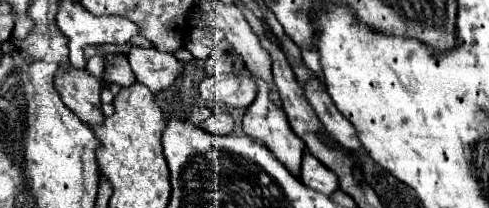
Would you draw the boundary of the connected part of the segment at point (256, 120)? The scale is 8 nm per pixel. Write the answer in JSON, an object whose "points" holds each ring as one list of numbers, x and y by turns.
{"points":[[258,81,258,97,256,101,246,109,246,115,244,115,244,123,242,123,242,129,248,137,256,139,256,141,262,141,270,153,282,161,282,165,296,177,300,179,300,163,302,163,302,155,304,155,304,145,302,145,302,139,290,129,288,121,286,121,286,115,282,109,278,109,270,99,268,99,268,89,266,89,266,83,264,81]]}

